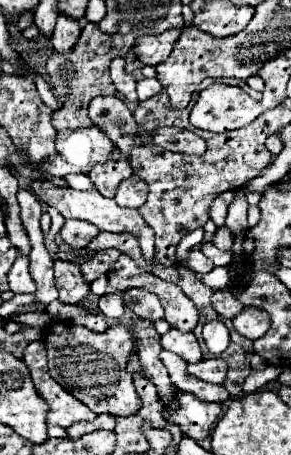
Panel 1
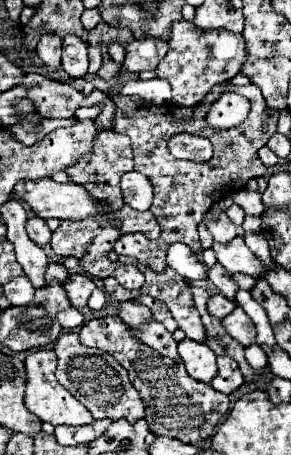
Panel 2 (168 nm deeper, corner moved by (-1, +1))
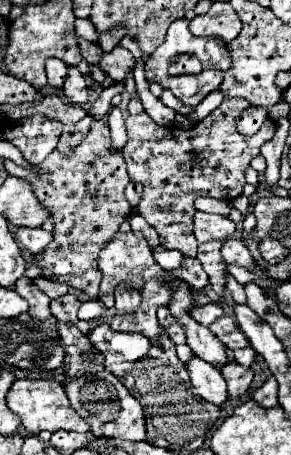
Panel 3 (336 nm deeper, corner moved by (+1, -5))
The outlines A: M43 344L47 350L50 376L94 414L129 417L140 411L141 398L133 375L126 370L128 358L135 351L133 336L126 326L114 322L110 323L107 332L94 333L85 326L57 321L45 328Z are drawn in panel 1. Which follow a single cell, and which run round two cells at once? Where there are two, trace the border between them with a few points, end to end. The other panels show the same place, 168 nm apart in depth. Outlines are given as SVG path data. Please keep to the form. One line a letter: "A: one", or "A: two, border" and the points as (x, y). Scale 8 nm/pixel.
A: one

